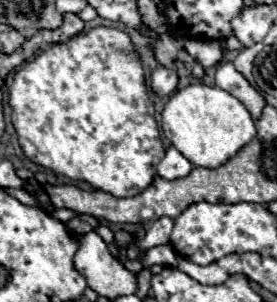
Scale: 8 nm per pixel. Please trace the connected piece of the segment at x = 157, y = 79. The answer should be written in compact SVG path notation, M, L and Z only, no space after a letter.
M158 64L158 68L152 72L152 90L158 96L170 96L178 86L178 72L174 68L166 68Z

